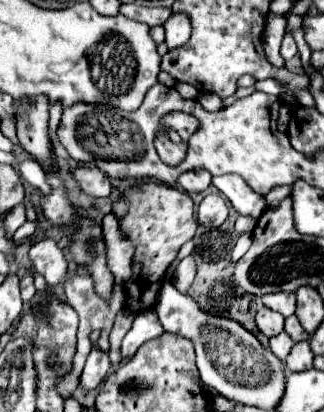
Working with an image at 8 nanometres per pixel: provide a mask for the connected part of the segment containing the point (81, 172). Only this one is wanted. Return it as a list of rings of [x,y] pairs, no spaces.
[[[82,164],[76,170],[72,170],[72,178],[76,180],[78,188],[92,198],[106,198],[112,192],[110,178],[92,164]]]

